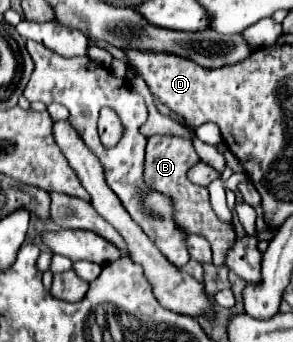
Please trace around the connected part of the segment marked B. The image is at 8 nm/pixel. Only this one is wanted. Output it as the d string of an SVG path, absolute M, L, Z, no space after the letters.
M155 135L147 139L147 155L145 155L145 181L151 189L169 195L175 201L175 221L183 225L189 233L199 233L211 243L213 249L213 265L223 267L225 255L235 243L235 231L231 223L223 223L209 203L209 191L201 185L195 185L187 179L187 171L191 165L199 161L199 155L193 149L193 143L185 137L163 137Z

